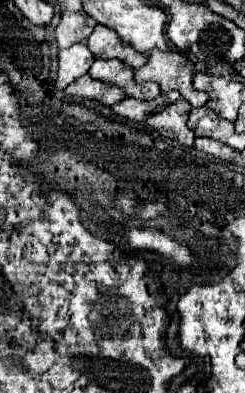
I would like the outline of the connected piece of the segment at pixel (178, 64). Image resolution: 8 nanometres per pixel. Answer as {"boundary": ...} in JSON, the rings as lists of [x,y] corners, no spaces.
{"boundary":[[[154,49],[148,55],[148,63],[136,69],[136,75],[134,75],[138,83],[156,81],[162,91],[178,89],[180,95],[188,99],[194,107],[202,107],[210,97],[192,87],[192,77],[194,77],[194,71],[186,53],[158,51],[158,49]]]}

